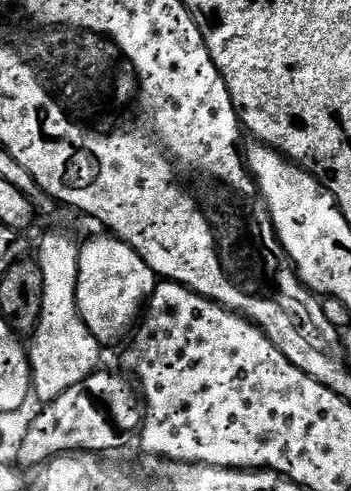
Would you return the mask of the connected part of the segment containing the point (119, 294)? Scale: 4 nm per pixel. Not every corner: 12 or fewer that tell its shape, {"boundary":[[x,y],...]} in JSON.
{"boundary":[[112,234],[84,244],[77,304],[102,345],[138,322],[158,282]]}

